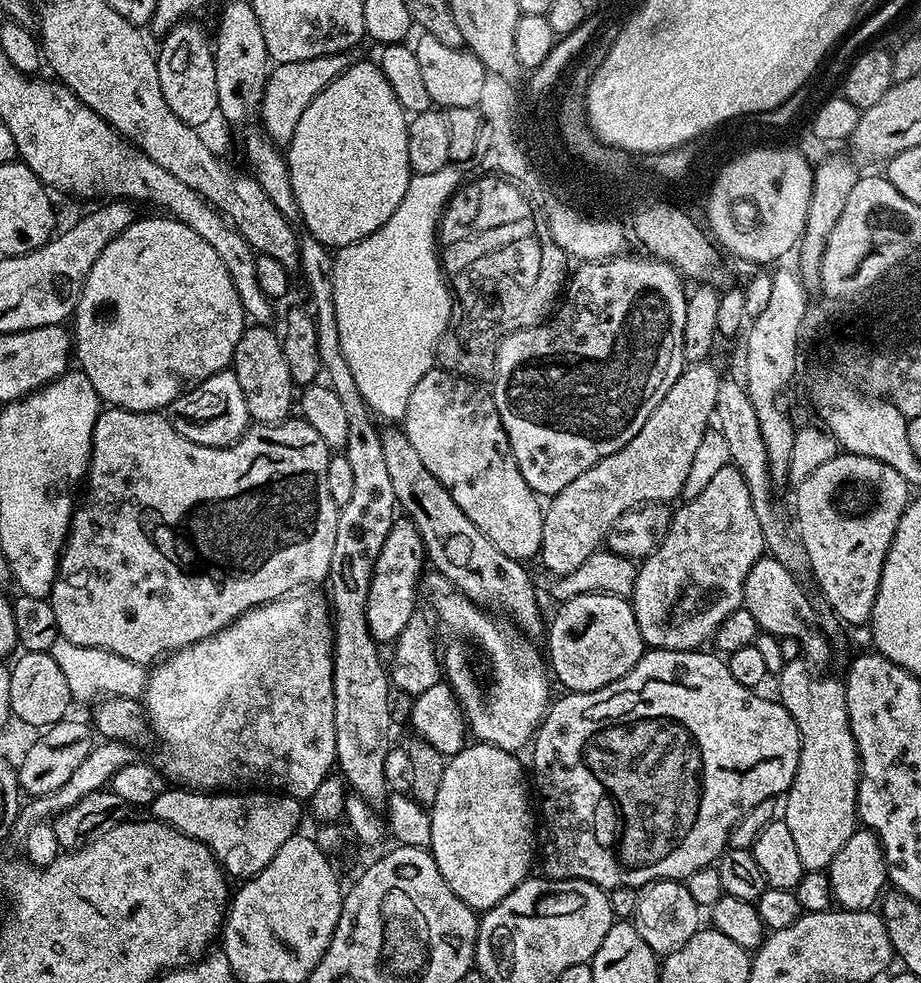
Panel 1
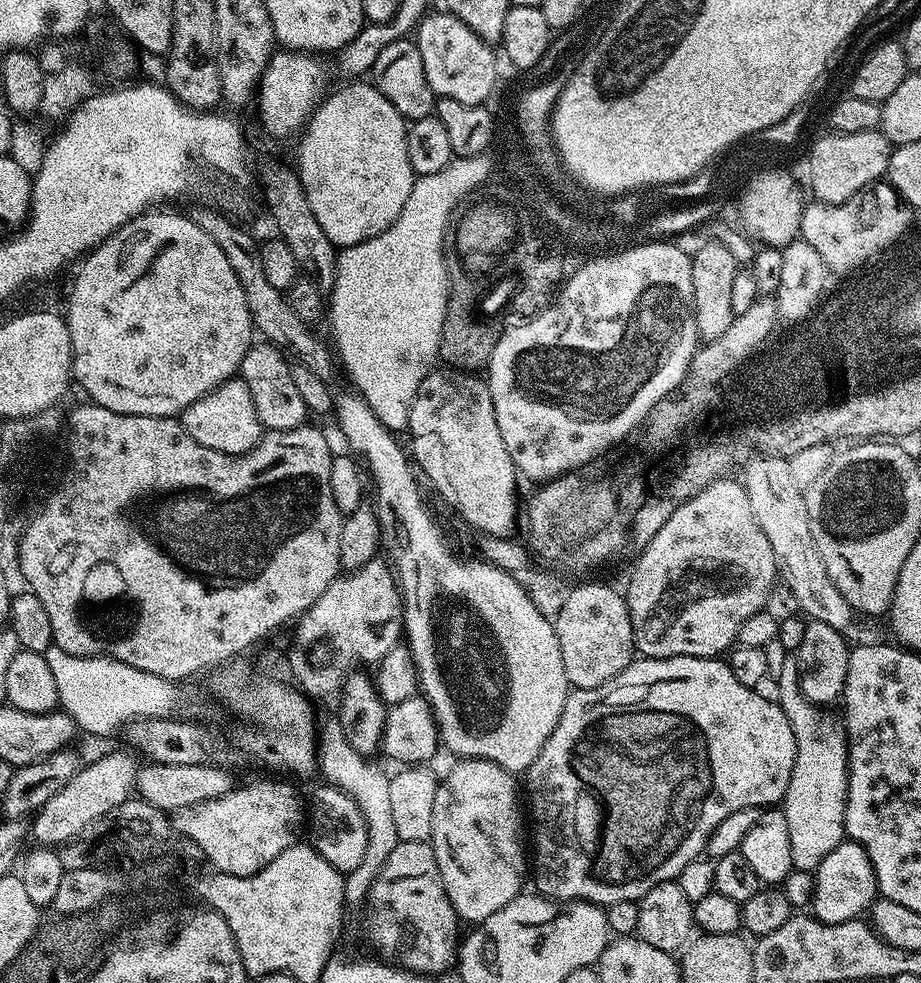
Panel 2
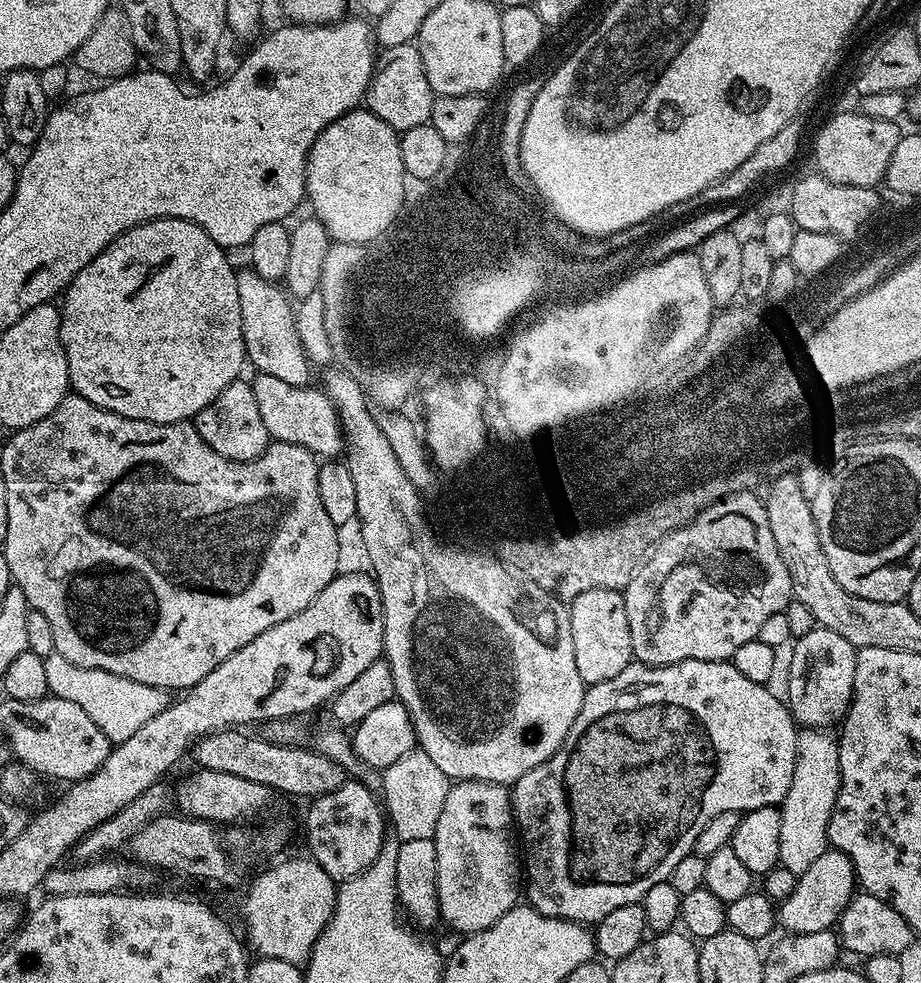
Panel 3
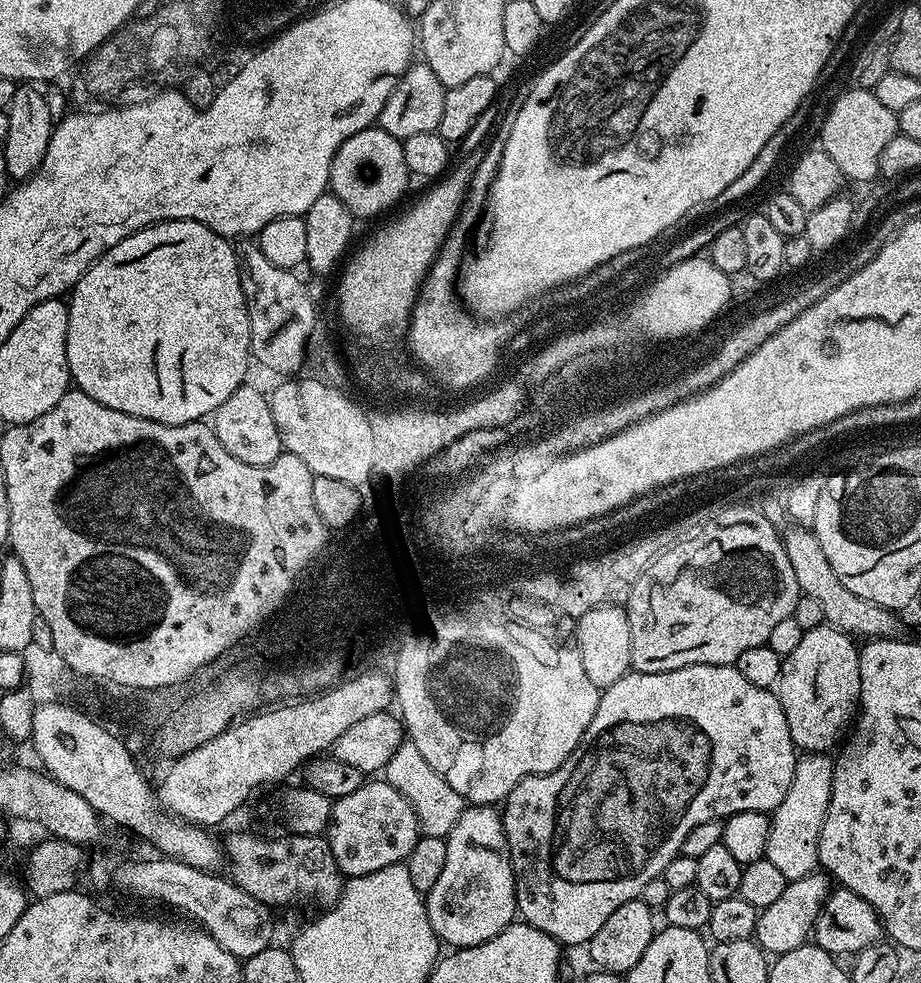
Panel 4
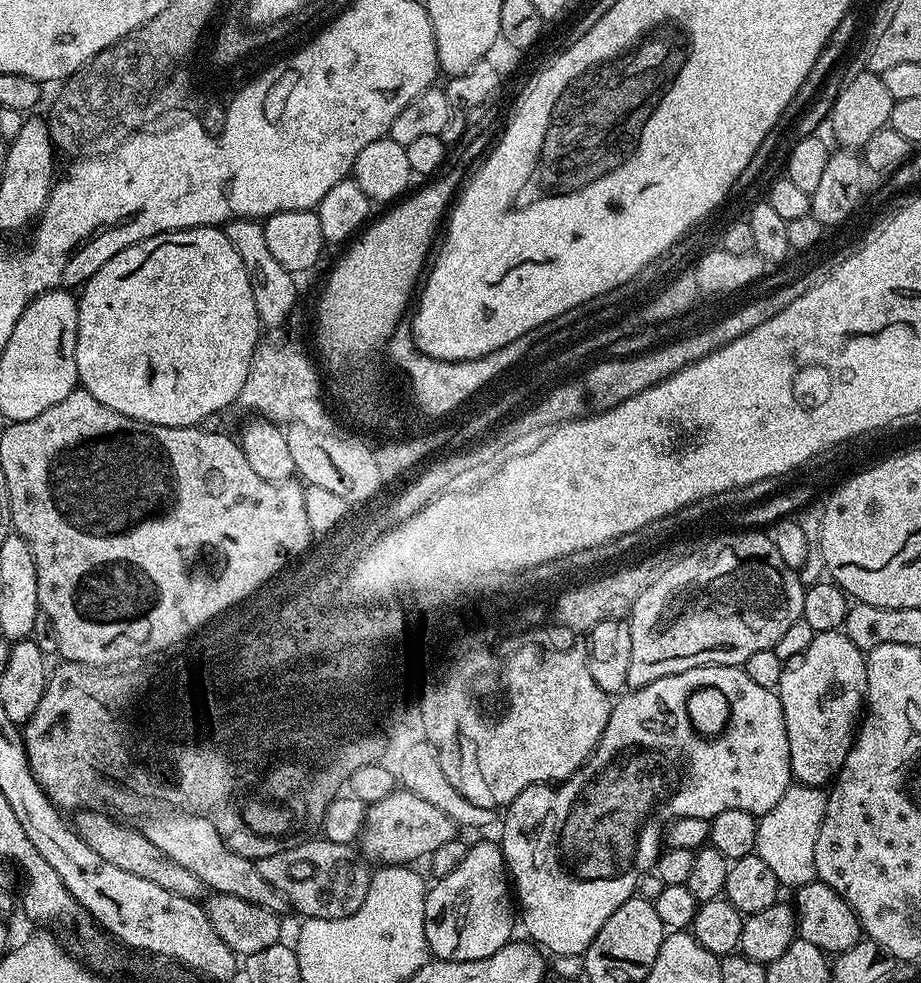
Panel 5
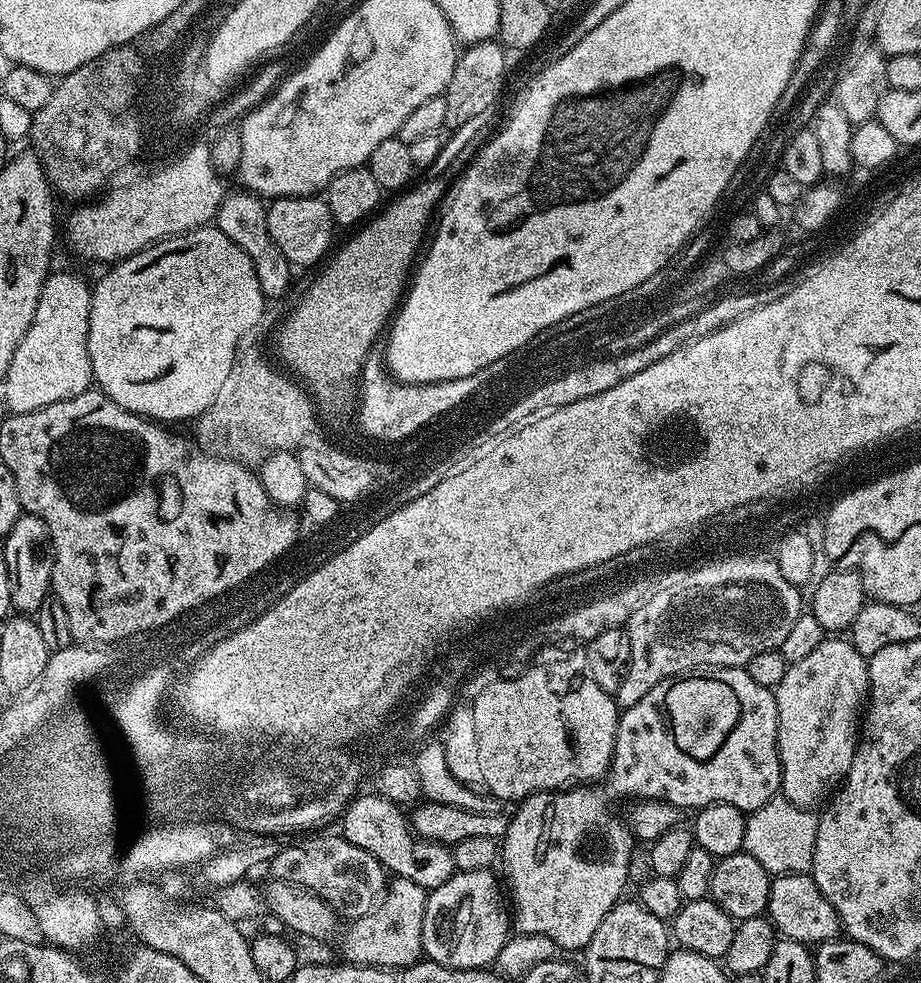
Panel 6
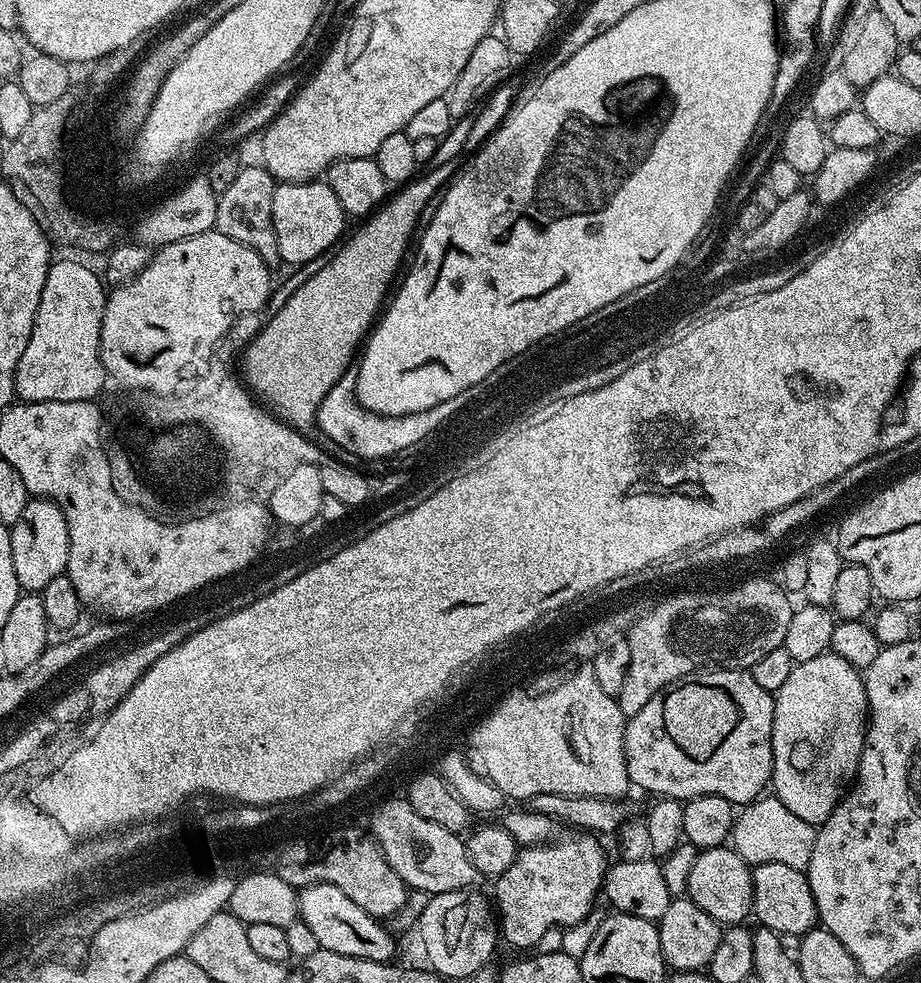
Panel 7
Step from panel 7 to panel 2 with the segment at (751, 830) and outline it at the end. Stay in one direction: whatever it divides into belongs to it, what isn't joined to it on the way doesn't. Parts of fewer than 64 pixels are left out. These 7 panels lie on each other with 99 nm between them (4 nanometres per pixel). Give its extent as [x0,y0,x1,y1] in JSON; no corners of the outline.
[774,658,848,873]

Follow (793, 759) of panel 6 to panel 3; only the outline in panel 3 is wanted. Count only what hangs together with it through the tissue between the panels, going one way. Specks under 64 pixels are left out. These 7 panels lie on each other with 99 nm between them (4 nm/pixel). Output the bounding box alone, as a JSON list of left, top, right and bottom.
[786,628,857,730]

